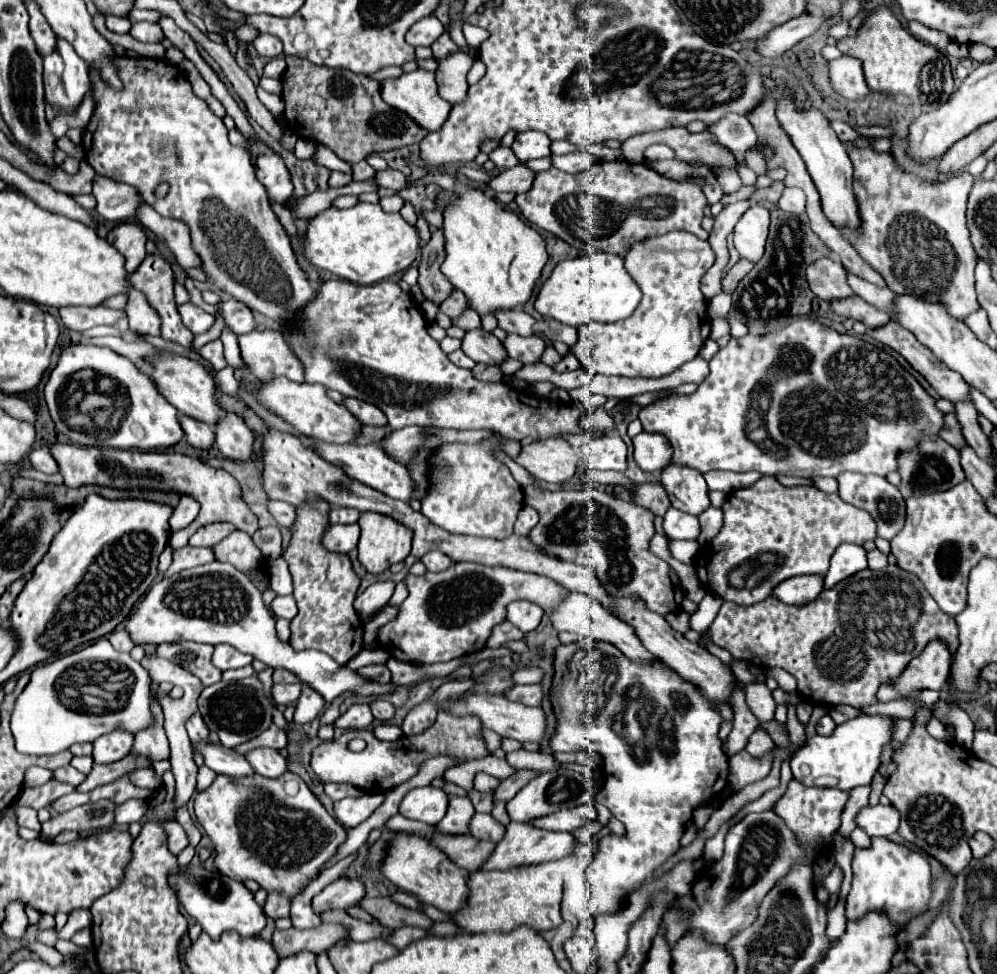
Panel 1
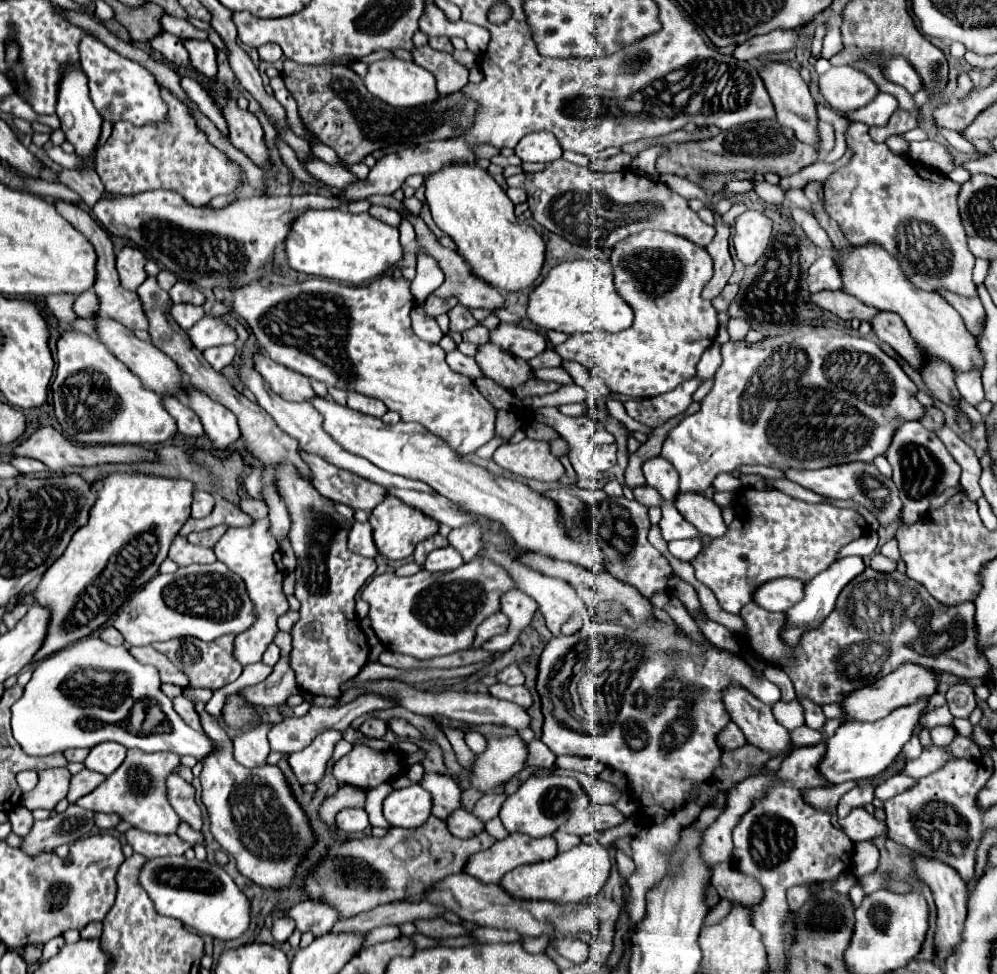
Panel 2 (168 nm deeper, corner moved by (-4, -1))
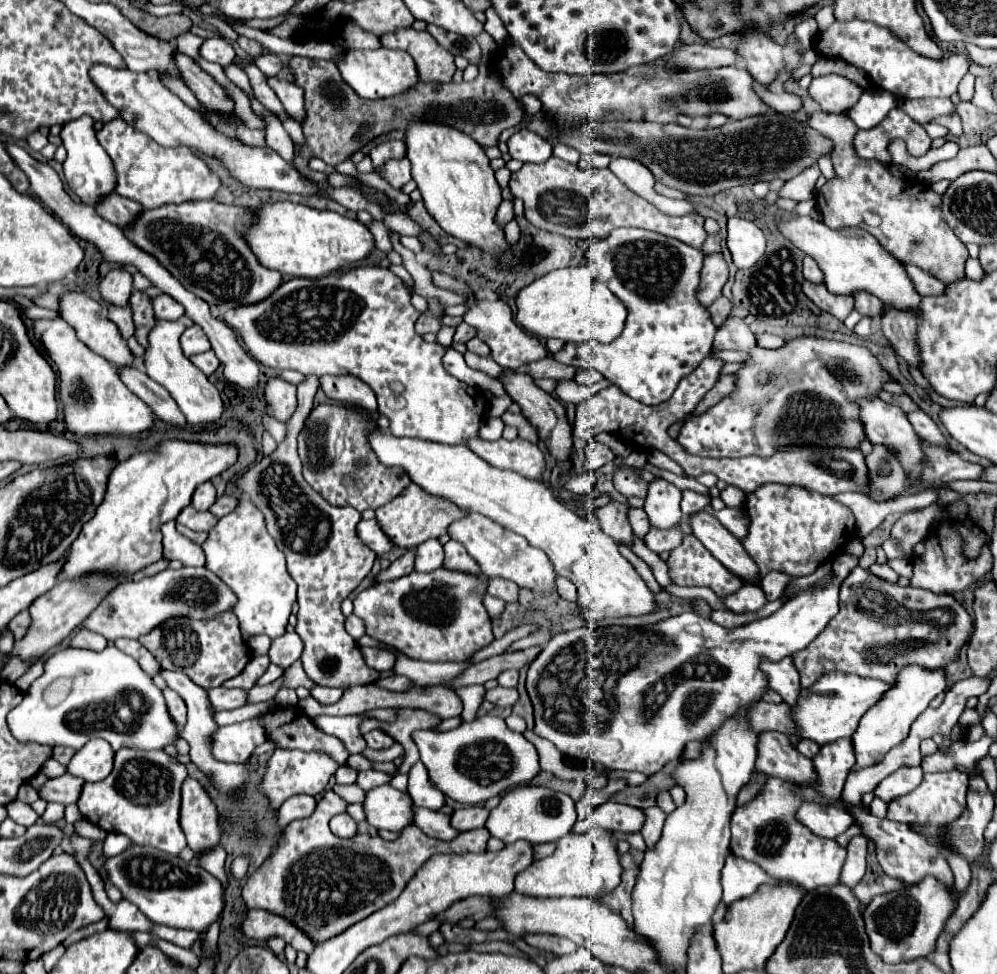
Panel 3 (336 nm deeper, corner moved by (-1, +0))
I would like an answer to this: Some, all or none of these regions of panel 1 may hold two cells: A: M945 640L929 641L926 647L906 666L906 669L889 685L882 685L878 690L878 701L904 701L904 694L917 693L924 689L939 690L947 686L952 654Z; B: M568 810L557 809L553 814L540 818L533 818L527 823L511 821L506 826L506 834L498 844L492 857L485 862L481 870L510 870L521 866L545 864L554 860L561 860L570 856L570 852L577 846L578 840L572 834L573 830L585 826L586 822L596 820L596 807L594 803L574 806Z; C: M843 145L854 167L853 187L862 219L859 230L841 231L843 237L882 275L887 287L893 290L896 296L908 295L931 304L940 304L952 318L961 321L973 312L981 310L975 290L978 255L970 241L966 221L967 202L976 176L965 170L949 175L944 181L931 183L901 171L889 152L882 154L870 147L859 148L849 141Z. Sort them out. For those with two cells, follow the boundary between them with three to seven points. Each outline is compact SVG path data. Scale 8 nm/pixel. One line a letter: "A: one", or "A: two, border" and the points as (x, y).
A: one
B: two, border (527, 823), (543, 829), (569, 831), (571, 833)
C: one

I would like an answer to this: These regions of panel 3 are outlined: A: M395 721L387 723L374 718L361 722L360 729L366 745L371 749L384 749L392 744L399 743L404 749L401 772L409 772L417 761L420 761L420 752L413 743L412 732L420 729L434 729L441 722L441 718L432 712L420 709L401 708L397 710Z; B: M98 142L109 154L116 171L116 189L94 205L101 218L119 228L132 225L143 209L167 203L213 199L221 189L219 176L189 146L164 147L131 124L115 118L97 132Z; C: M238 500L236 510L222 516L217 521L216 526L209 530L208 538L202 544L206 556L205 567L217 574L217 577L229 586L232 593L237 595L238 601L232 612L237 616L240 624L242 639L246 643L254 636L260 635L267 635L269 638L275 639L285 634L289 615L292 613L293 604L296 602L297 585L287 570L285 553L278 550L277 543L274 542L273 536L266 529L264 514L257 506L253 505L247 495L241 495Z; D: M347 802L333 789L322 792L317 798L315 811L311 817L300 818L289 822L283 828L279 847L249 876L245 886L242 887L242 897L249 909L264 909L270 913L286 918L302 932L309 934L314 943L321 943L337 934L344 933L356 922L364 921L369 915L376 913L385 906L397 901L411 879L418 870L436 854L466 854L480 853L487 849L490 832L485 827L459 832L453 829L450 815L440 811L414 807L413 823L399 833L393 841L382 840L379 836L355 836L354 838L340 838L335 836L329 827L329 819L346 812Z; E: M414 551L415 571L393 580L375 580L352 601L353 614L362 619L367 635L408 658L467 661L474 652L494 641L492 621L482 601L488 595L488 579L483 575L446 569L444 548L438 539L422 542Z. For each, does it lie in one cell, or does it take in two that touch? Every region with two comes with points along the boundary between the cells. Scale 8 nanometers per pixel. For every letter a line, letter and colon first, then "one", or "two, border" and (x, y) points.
A: two, border (363, 735), (373, 728), (380, 728), (395, 741)
B: two, border (114, 192), (136, 201), (143, 208)
C: one
D: two, border (413, 823), (436, 839), (449, 840), (460, 833)
E: two, border (443, 567), (438, 567), (428, 572), (415, 571)

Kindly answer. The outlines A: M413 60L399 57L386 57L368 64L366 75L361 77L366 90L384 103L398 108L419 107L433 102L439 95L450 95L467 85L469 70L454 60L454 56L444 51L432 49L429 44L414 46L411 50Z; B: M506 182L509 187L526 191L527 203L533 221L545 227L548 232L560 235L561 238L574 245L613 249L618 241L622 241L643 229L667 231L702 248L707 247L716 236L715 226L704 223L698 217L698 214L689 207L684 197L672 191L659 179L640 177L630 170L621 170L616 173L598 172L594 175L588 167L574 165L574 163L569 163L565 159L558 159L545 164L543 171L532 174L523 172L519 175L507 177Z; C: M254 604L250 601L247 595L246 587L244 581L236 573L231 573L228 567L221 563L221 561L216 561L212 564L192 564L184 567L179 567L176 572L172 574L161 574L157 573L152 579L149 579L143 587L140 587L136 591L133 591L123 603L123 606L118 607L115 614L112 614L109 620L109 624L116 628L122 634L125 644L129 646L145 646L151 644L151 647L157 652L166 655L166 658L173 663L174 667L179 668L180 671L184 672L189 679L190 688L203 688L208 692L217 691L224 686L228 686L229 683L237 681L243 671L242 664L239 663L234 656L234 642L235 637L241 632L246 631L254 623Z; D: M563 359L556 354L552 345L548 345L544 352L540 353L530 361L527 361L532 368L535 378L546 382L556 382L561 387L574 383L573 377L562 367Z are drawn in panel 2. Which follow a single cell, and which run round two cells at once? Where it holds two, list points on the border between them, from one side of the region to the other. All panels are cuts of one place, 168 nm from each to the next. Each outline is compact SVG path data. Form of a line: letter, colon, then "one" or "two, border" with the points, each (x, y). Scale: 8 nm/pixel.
A: two, border (412, 60), (432, 75), (435, 80), (435, 88), (439, 94)
B: one
C: two, border (236, 636), (232, 632), (212, 640), (180, 636), (151, 644)
D: two, border (561, 367), (542, 367), (533, 370)

